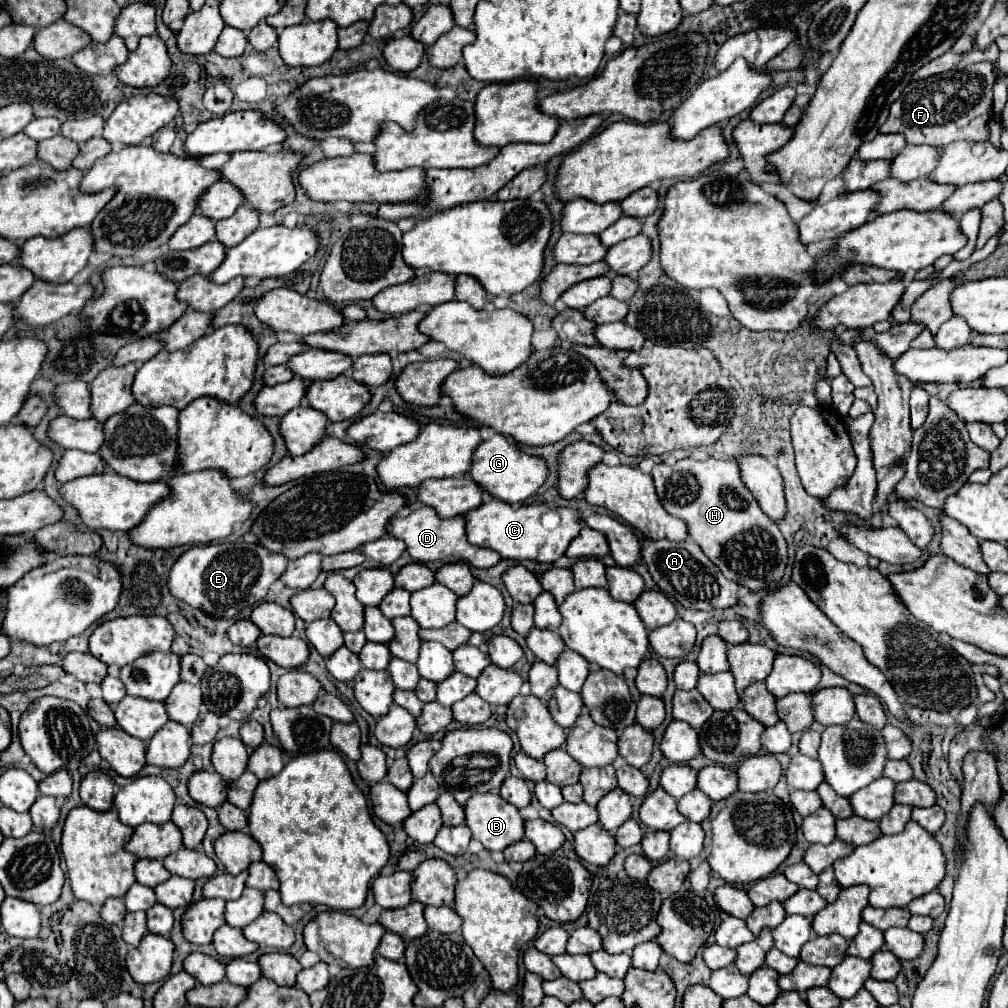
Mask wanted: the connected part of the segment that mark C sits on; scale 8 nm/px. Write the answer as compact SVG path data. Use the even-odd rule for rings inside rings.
M490 499L478 509L464 515L468 541L478 547L494 549L504 559L532 559L540 563L554 563L566 553L570 541L580 533L584 525L582 515L576 509L559 507L546 511L546 505L508 505L498 499Z

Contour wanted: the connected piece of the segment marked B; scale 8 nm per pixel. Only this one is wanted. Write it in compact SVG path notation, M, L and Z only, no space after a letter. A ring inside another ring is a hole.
M474 793L464 805L464 811L472 837L488 851L502 851L524 837L524 821L518 809L500 795Z

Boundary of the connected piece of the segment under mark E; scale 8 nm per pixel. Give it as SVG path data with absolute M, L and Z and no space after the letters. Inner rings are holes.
M210 543L188 549L172 567L168 587L170 593L184 603L206 611L212 617L234 617L242 609L258 605L266 597L270 585L282 577L288 559L266 551L262 545L240 543Z

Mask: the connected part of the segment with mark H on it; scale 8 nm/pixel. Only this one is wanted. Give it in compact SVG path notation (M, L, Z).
M710 457L706 461L680 459L676 465L660 463L652 469L652 479L664 509L688 523L690 537L702 547L708 559L720 567L726 579L750 591L780 585L788 563L786 539L742 483L736 461Z

